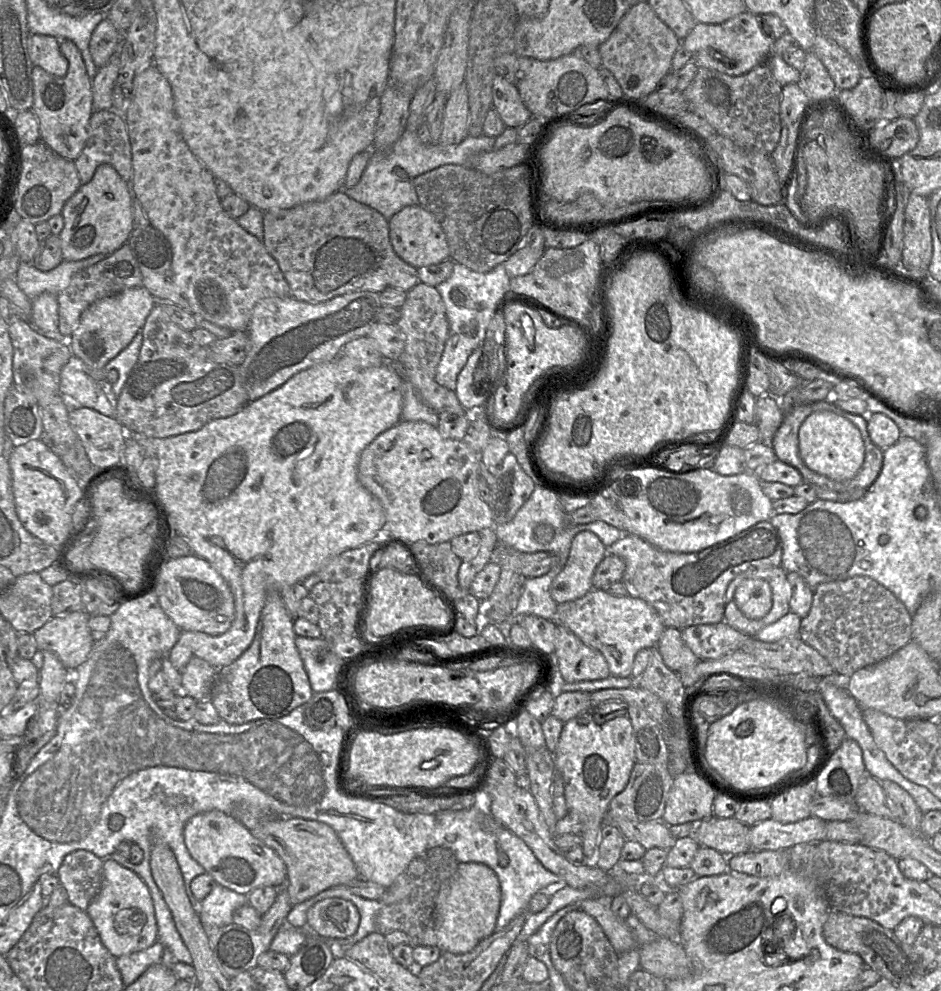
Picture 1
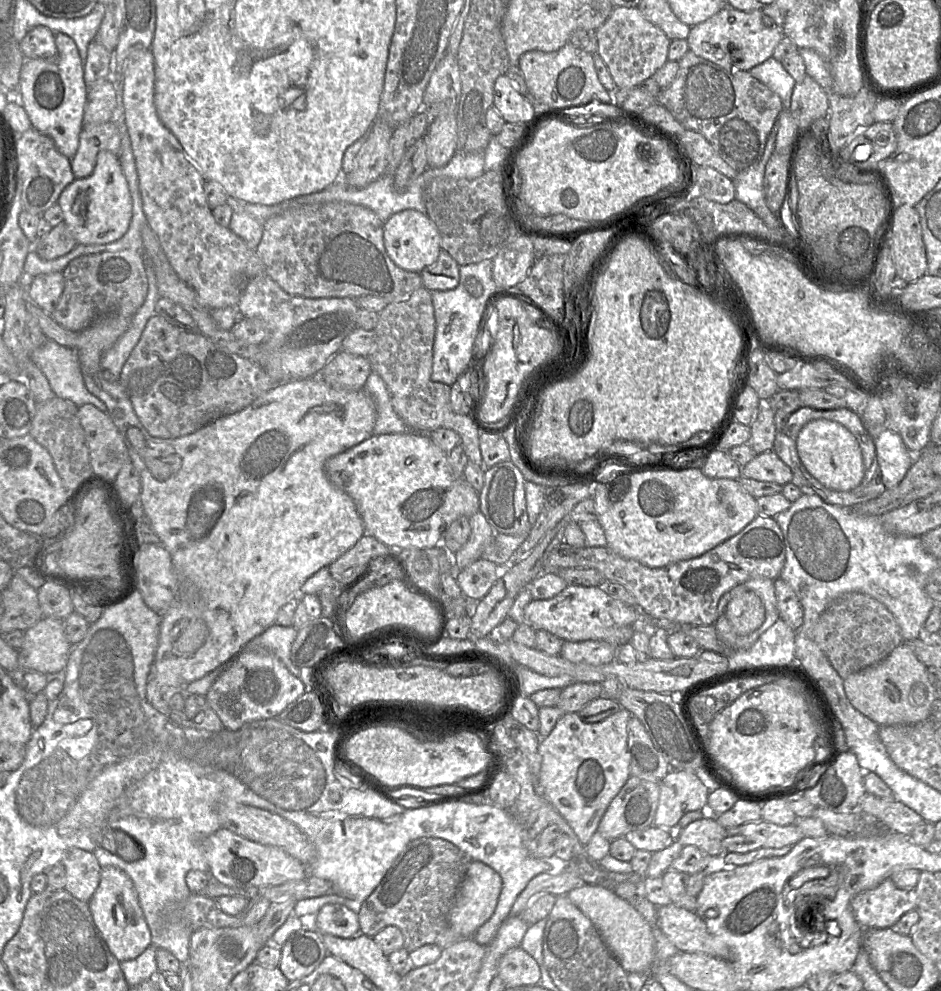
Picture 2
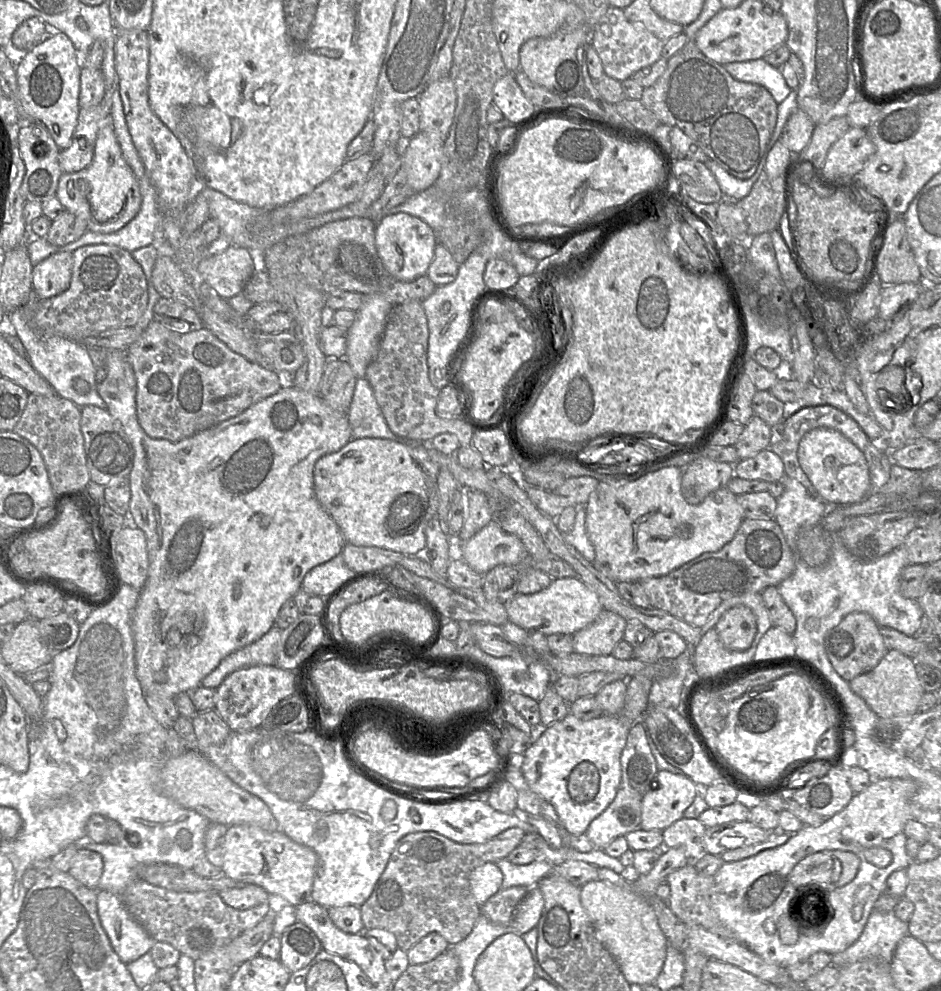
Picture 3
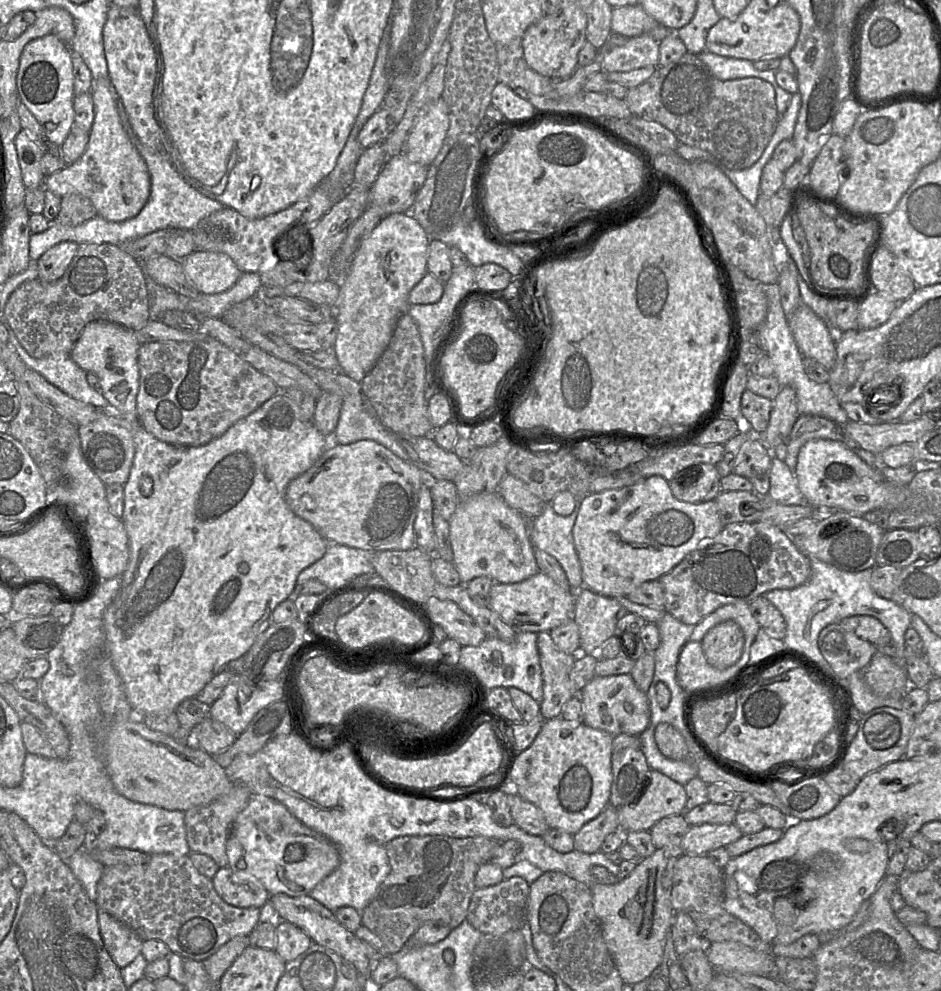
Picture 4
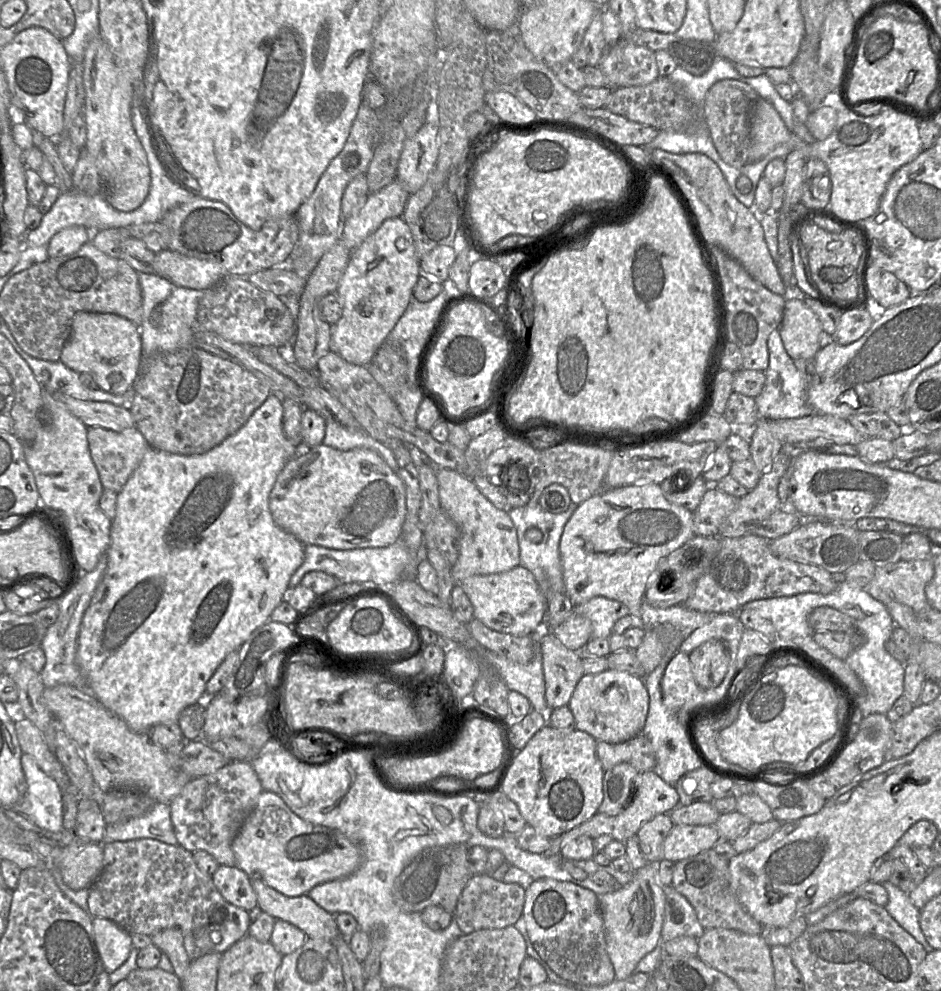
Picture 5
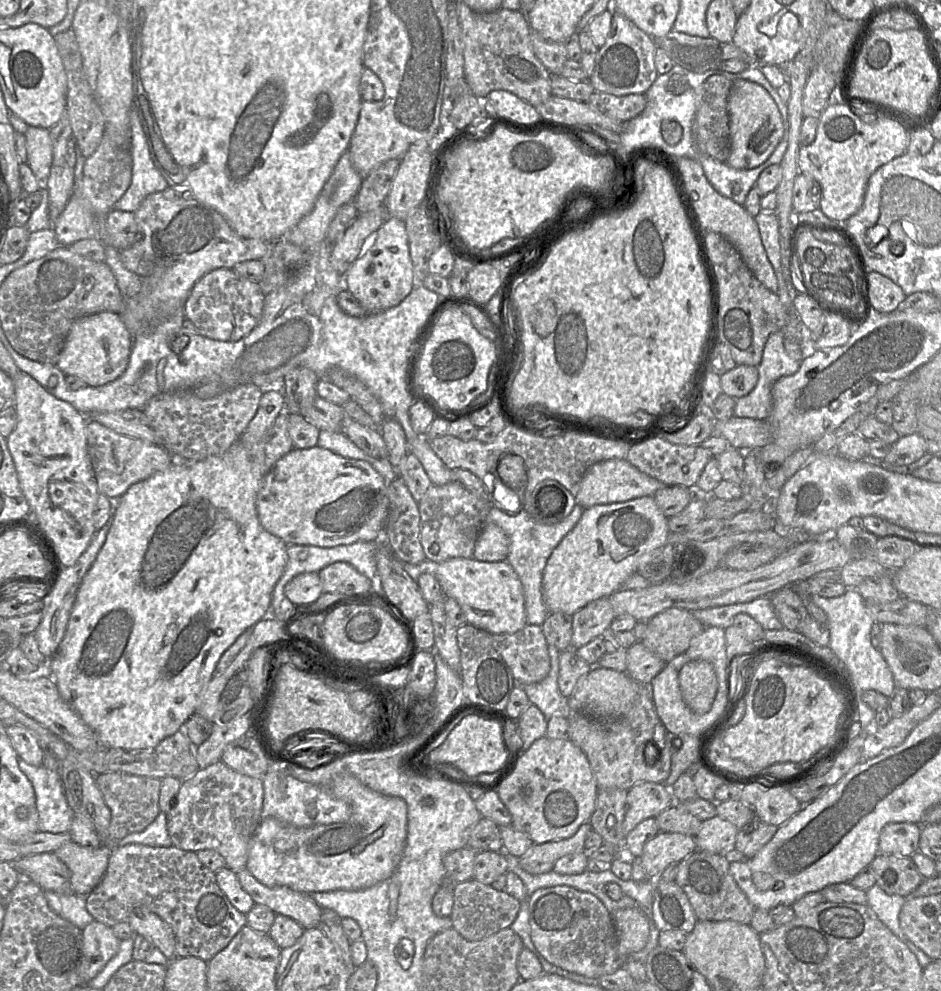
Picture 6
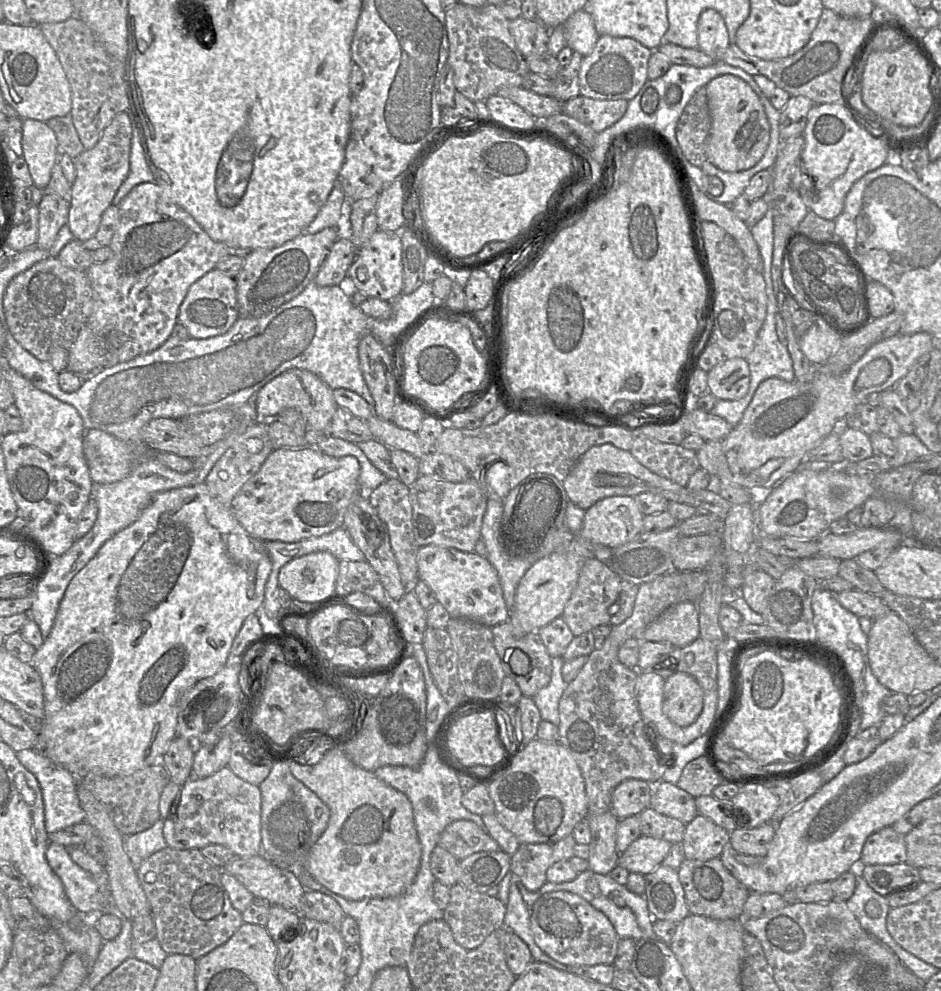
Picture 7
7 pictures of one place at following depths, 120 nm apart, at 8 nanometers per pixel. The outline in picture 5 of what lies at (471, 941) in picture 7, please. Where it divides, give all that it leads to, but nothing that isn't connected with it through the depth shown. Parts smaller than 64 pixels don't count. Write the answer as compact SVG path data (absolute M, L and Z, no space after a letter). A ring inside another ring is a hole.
M487 874L474 875L458 898L453 918L464 935L512 926L523 915L525 894L526 890L517 883L497 881Z

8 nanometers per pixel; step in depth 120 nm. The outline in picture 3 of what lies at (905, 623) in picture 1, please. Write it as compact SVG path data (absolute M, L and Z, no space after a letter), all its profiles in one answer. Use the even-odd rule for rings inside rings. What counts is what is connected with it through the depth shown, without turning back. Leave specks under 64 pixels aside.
M864 612L846 615L838 625L826 633L824 647L835 671L847 682L873 670L889 650L881 636L880 625Z

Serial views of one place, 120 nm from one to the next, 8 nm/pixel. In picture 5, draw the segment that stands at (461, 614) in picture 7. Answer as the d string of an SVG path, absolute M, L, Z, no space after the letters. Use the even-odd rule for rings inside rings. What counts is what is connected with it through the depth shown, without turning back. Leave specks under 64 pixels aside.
M517 566L498 574L471 576L457 585L462 586L472 603L473 617L491 630L513 636L541 631L547 611L547 598L528 569Z

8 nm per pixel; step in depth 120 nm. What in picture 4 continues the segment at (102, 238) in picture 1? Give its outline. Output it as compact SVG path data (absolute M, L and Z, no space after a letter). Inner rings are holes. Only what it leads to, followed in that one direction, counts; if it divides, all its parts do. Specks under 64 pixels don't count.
M93 78L90 92L94 121L87 148L73 164L47 176L45 189L59 197L81 194L91 200L98 216L107 221L121 222L137 216L147 203L151 191L150 174L121 122L117 109L118 94L110 78Z

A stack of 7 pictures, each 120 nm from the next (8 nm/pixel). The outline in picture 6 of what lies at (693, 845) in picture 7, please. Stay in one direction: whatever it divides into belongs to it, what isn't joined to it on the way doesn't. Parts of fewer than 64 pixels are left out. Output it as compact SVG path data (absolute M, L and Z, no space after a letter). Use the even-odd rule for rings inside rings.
M719 816L705 820L694 836L697 851L724 854L733 850L738 832L735 825Z

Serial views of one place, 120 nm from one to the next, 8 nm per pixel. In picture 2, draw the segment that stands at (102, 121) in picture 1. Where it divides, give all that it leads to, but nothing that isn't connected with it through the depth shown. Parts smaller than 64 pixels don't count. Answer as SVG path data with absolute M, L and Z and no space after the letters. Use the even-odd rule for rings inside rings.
M111 121L98 125L83 125L78 150L70 160L75 179L86 178L92 174L97 154L101 150L118 155L120 142L118 127Z

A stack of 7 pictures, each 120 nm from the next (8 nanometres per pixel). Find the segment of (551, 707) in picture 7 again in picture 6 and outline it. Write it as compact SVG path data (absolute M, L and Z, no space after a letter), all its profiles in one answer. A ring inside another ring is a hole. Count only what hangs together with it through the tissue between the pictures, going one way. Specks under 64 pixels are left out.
M548 644L550 657L549 674L540 682L520 685L530 704L535 705L549 719L554 715L568 717L569 699L564 697L558 686L560 651Z

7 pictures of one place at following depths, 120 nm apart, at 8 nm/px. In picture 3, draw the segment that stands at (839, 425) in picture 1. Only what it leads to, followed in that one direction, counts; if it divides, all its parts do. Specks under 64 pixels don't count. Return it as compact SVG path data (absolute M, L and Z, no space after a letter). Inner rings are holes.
M827 428L807 432L800 441L798 460L818 494L830 504L854 504L871 492L868 464L863 452L842 433Z

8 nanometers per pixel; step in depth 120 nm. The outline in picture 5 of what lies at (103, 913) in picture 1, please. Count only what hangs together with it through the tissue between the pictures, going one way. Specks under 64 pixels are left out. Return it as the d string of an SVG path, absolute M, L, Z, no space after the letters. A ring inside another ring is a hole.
M93 917L92 925L105 969L111 973L128 959L133 948L131 935L113 921L102 917Z

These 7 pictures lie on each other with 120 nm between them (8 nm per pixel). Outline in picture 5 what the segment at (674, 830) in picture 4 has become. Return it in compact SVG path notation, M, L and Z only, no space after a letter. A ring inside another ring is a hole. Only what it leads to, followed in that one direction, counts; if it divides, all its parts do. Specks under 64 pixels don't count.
M658 814L639 829L635 837L648 862L663 860L663 843L674 826L669 814Z

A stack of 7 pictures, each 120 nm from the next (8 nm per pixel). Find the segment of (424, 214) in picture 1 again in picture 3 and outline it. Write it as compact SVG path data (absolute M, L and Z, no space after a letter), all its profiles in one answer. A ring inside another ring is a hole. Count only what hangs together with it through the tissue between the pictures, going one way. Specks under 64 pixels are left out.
M398 212L377 221L375 245L386 271L397 280L409 282L426 275L434 258L437 238L427 223L415 216Z

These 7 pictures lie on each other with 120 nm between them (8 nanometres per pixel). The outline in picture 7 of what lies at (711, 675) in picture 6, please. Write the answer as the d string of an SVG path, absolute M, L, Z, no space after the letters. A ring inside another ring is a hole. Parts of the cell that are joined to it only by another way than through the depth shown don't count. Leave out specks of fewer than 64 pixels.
M677 672L665 678L663 711L677 725L697 719L703 708L703 689L691 675Z

